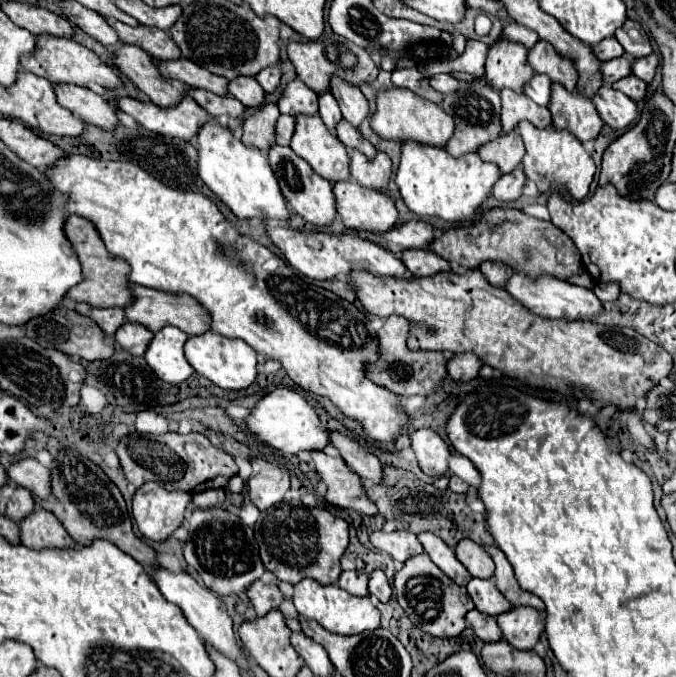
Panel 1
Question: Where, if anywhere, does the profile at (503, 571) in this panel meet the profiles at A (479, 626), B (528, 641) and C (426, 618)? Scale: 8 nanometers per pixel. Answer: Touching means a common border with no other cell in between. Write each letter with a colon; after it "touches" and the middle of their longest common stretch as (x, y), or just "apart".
A: apart
B: touches (530, 606)
C: apart

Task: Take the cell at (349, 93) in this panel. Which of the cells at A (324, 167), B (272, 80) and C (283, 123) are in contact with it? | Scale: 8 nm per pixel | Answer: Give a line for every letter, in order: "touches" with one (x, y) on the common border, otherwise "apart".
A: apart
B: apart
C: apart

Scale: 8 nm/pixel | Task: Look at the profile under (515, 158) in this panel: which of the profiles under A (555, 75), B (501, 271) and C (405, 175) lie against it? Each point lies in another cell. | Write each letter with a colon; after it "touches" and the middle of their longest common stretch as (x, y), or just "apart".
A: apart
B: apart
C: touches (489, 161)

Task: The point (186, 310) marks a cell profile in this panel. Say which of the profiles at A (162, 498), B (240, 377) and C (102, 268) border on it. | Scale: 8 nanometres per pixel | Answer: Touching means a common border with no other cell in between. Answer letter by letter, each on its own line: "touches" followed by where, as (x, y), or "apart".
A: apart
B: touches (200, 334)
C: touches (132, 294)

